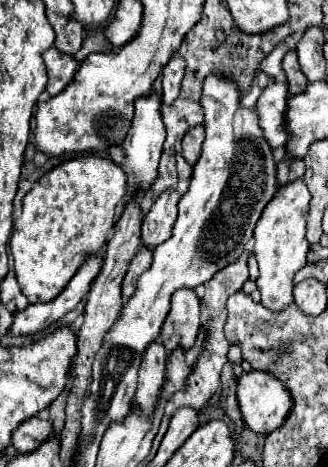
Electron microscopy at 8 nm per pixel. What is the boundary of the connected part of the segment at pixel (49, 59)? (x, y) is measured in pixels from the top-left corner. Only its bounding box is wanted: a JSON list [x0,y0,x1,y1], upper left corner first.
[43,47,79,95]

